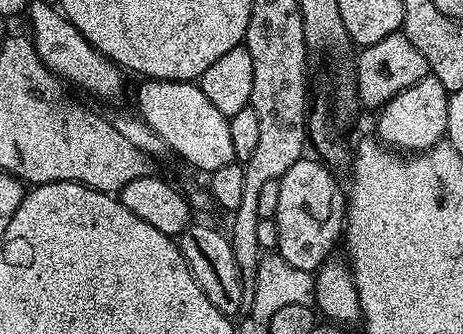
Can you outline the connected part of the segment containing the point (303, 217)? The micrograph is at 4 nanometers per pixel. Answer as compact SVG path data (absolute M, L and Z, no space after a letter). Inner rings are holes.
M302 156L298 162L291 164L287 172L279 180L279 208L273 213L277 222L279 240L276 253L294 268L316 272L321 265L331 257L333 250L338 249L343 238L345 218L343 217L343 190L337 187L337 182L332 178L330 167L320 160L312 162L309 156Z

